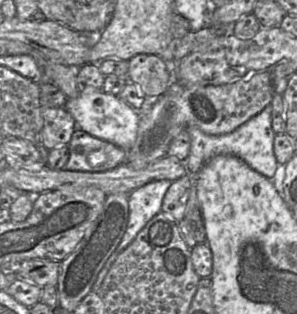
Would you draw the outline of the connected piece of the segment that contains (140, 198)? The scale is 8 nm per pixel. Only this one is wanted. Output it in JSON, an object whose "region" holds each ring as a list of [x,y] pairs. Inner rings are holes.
{"region":[[[156,180],[129,194],[129,217],[124,236],[113,254],[99,272],[92,291],[98,292],[103,280],[117,257],[130,245],[145,225],[162,211],[164,196],[172,181]]]}

